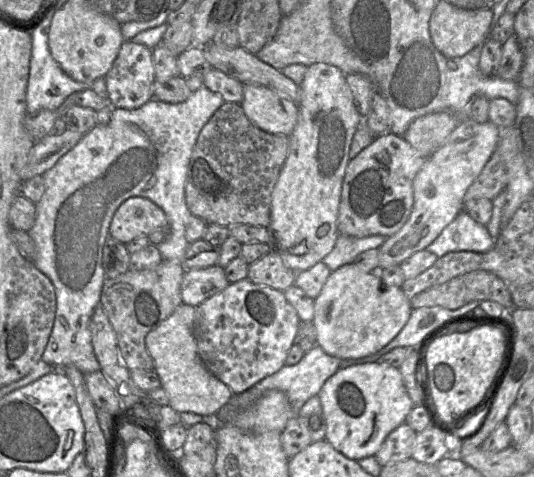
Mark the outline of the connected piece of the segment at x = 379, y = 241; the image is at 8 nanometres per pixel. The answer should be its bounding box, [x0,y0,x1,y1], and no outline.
[322,234,386,272]

